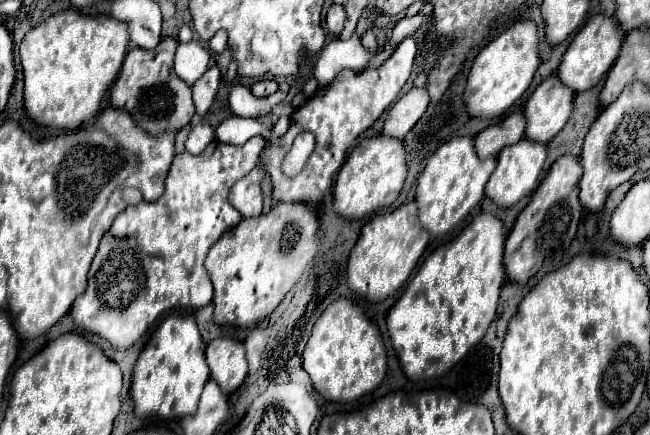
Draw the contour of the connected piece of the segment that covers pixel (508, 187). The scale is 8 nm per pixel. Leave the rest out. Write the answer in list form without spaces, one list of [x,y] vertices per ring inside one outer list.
[[[522,139],[516,145],[504,147],[498,155],[496,171],[486,183],[486,197],[490,197],[502,209],[516,205],[522,197],[526,197],[538,187],[538,177],[542,173],[544,159],[546,159],[546,145],[536,145],[534,141],[528,141],[528,139]]]

